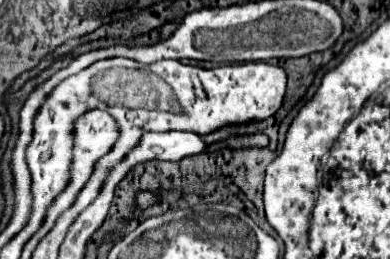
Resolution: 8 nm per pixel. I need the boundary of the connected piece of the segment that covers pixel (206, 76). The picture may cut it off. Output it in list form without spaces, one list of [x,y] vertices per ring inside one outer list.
[[[163,59],[155,61],[151,65],[143,65],[149,71],[161,75],[161,79],[167,79],[167,83],[183,83],[173,85],[173,91],[177,93],[177,101],[181,105],[179,113],[165,113],[165,111],[139,111],[139,109],[123,109],[123,107],[107,107],[107,113],[119,123],[119,137],[110,152],[101,159],[97,159],[93,173],[85,187],[79,191],[75,203],[71,207],[73,215],[81,213],[99,193],[101,183],[112,169],[127,155],[127,151],[135,145],[135,141],[145,131],[171,131],[171,129],[183,129],[193,131],[199,135],[205,135],[213,129],[219,129],[227,123],[247,123],[251,119],[265,119],[273,115],[283,101],[285,85],[287,85],[287,73],[283,67],[269,65],[263,61],[257,63],[239,63],[239,65],[221,65],[215,69],[203,69],[197,65],[185,65],[175,59]]]

